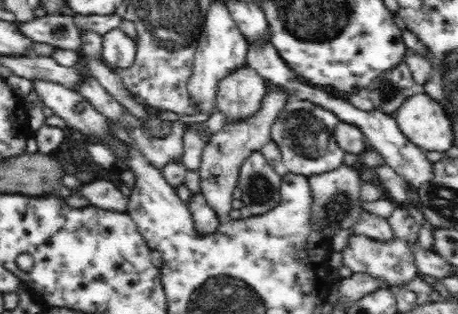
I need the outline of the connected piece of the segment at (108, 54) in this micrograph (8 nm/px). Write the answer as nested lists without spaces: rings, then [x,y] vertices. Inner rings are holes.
[[[119,27],[112,28],[102,37],[101,59],[113,70],[132,67],[136,59],[136,41],[130,39]]]

